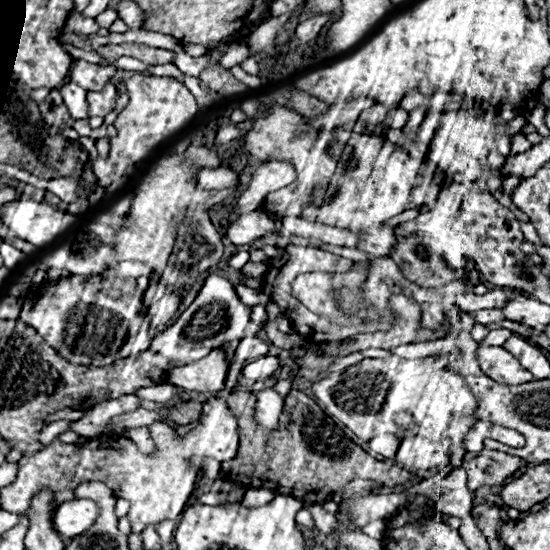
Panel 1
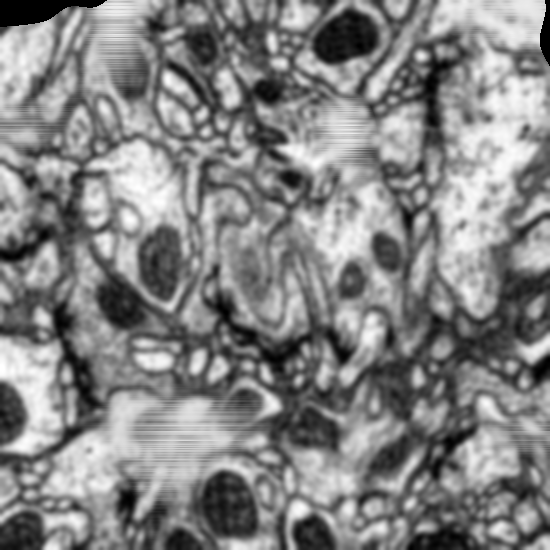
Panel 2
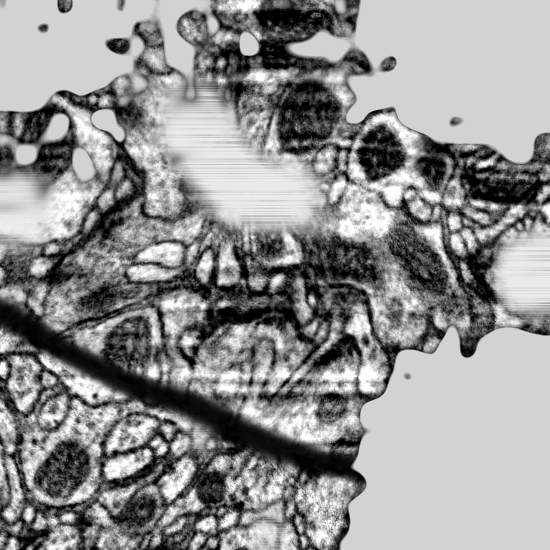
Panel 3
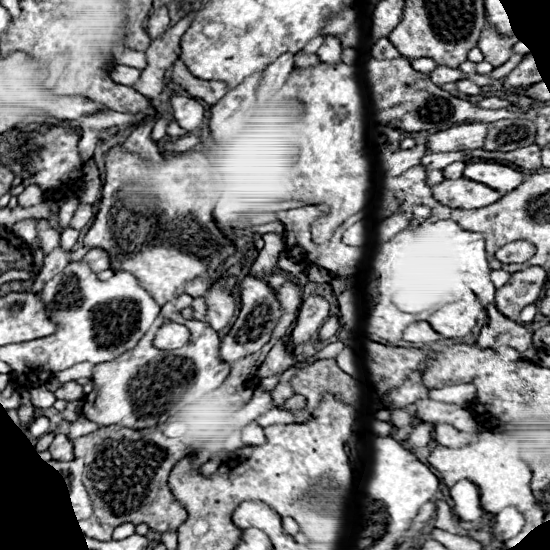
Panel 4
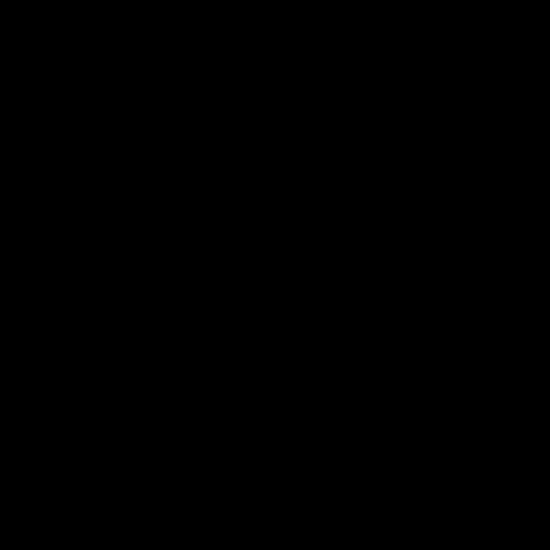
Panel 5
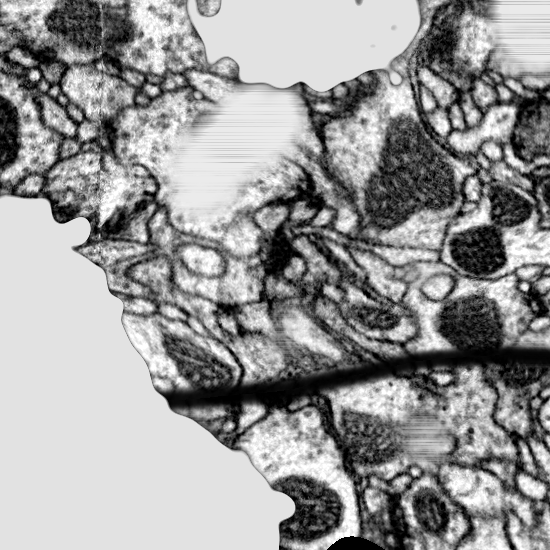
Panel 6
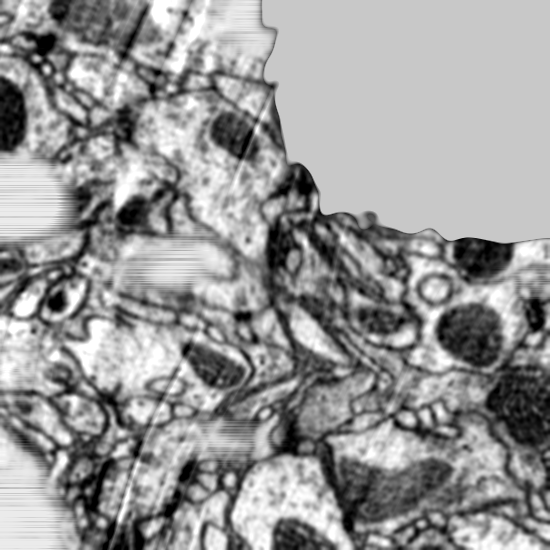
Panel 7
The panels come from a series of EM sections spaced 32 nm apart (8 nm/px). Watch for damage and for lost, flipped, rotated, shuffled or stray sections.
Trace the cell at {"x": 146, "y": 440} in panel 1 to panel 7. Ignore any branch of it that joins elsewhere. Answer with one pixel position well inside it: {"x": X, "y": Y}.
{"x": 404, "y": 419}

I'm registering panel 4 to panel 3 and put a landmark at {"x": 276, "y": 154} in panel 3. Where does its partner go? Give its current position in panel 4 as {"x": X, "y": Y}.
{"x": 210, "y": 367}

